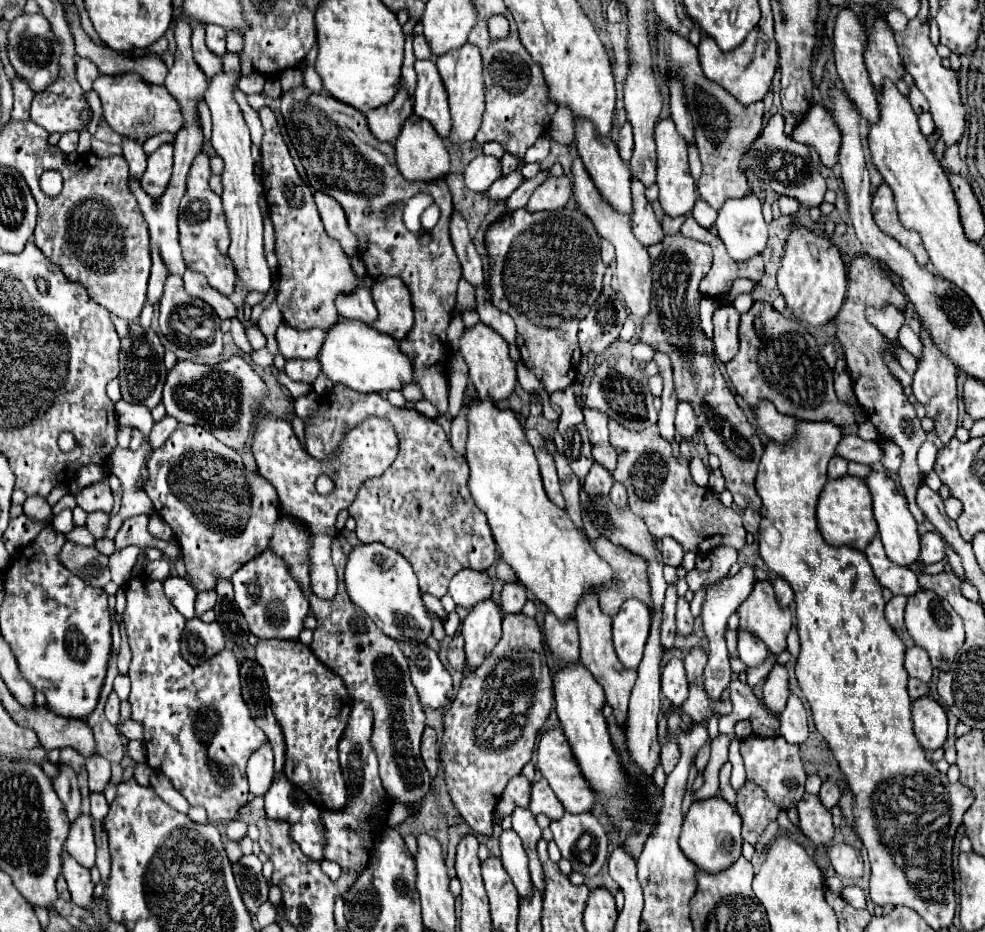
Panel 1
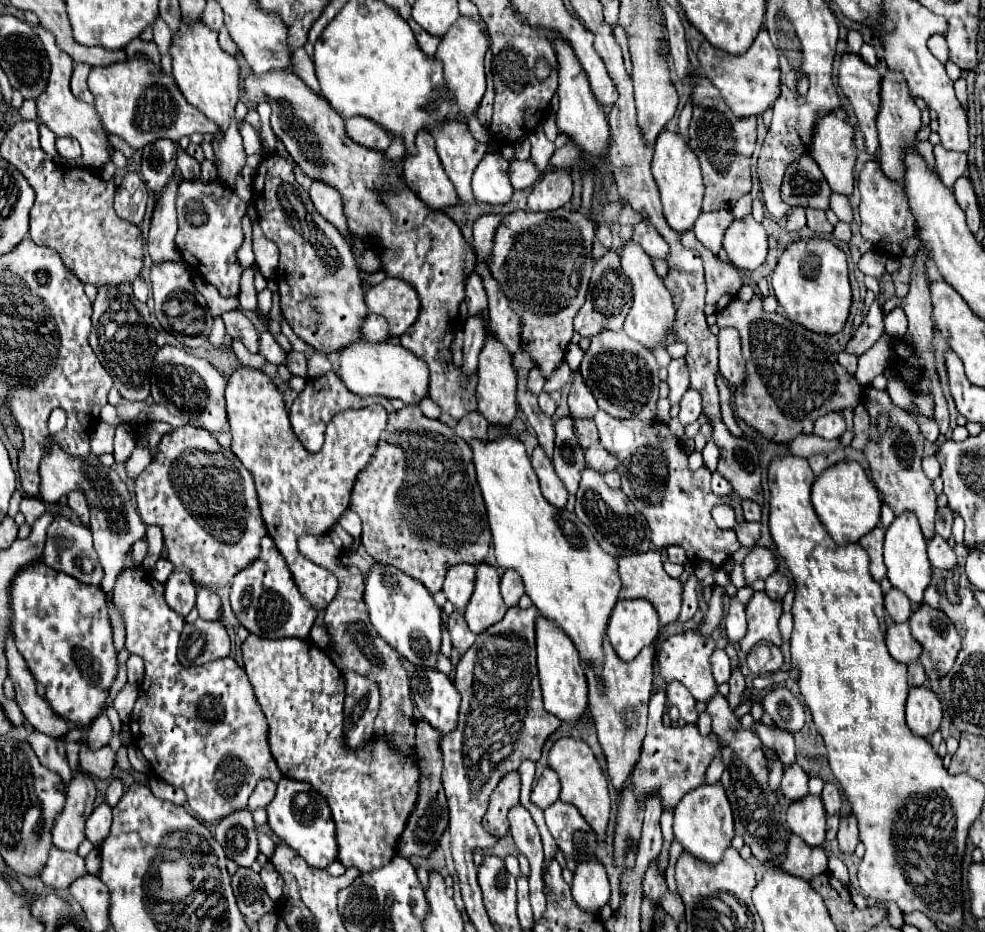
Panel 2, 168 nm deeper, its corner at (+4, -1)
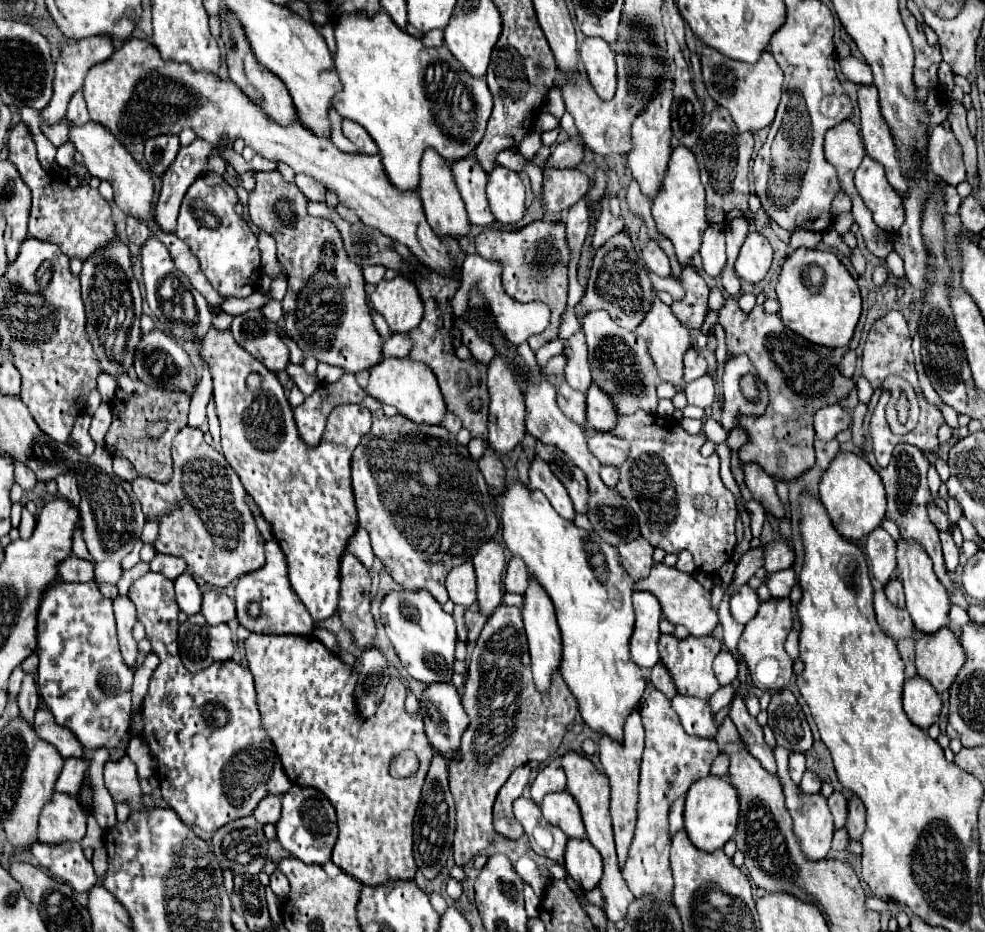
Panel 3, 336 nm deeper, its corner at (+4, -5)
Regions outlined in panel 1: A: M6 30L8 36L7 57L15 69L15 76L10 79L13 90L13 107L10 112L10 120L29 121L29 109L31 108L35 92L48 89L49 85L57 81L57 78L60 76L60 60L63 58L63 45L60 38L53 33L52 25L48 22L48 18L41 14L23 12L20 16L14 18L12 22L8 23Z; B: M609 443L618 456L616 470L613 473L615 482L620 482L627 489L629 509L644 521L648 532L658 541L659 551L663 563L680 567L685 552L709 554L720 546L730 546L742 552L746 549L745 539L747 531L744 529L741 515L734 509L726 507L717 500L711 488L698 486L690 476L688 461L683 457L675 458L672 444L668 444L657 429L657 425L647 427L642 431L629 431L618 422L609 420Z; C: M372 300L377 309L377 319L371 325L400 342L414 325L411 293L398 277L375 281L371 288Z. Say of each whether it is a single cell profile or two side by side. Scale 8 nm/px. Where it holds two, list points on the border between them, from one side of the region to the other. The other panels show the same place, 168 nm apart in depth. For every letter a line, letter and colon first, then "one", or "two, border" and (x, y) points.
A: two, border (15, 74), (25, 79), (35, 91)
B: two, border (658, 541), (663, 536), (671, 536), (684, 552)
C: one

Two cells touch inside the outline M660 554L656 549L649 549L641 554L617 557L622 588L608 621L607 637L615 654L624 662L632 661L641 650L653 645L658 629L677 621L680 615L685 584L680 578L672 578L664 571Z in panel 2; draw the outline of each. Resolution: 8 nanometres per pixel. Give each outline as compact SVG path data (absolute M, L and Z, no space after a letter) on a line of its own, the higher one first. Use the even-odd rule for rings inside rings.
M649 549L648 552L632 554L624 557L617 557L618 573L621 578L622 588L620 589L619 600L631 598L645 598L653 604L658 611L661 627L677 621L683 605L684 585L680 578L672 578L663 567L660 552L656 549Z
M645 598L619 600L610 621L607 637L615 654L624 662L630 662L645 647L654 644L661 628L656 608Z

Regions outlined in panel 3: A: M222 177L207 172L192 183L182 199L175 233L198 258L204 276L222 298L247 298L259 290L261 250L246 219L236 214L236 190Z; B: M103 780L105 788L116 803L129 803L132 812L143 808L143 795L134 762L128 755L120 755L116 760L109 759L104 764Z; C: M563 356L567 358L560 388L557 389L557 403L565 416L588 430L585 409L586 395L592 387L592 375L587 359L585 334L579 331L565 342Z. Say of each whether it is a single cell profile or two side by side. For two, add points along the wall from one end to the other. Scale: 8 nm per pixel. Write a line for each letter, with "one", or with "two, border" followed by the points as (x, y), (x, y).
A: one
B: one
C: two, border (562, 380), (574, 389), (585, 395)

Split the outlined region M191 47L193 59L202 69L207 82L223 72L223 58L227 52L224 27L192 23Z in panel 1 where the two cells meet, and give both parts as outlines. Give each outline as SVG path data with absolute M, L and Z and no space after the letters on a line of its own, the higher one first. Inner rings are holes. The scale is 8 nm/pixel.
M192 23L191 47L193 59L198 67L202 69L207 82L216 75L223 72L223 58L218 57L205 45L205 26L203 24Z
M214 24L205 26L205 45L220 58L224 58L227 52L226 34L227 30L224 27Z

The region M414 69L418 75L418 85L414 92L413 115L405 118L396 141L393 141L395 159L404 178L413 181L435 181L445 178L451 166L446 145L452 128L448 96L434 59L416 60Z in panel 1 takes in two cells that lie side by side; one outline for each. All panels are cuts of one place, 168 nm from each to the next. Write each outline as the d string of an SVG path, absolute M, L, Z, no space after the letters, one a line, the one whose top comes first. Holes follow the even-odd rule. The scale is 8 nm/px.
M434 59L416 60L417 73L413 114L426 119L436 129L442 140L447 140L452 128L448 96Z
M416 114L405 118L393 144L396 163L404 178L413 181L435 181L445 178L449 173L451 159L447 143L438 136L436 129L426 119Z

